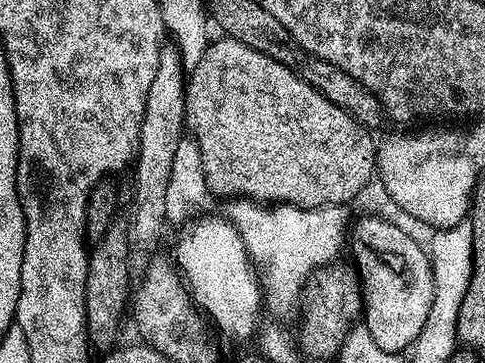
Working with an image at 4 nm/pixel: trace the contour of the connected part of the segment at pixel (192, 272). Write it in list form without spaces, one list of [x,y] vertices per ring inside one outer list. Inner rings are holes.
[[[223,216],[217,217],[216,220],[197,220],[190,225],[192,228],[176,242],[175,256],[173,255],[174,263],[196,305],[212,321],[215,319],[219,323],[219,328],[225,335],[236,336],[237,339],[243,340],[246,336],[254,334],[255,327],[259,324],[259,307],[264,307],[265,304],[265,293],[261,287],[260,273],[257,271],[251,255],[247,253],[247,247],[241,238],[238,227],[232,221],[230,224]]]

